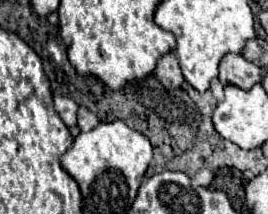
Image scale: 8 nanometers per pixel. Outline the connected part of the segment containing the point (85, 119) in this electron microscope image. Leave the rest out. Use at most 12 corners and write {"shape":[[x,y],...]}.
{"shape":[[79,106],[77,126],[81,130],[91,130],[99,124],[95,112],[87,106]]}

